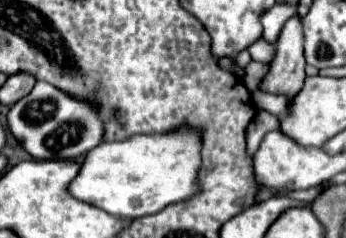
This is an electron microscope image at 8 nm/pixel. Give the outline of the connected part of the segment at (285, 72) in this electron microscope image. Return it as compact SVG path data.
M290 17L278 37L276 53L270 63L268 75L262 79L260 89L266 93L286 95L288 105L304 85L304 53L302 53L302 25L300 17Z

